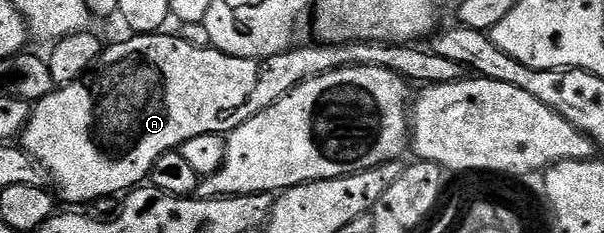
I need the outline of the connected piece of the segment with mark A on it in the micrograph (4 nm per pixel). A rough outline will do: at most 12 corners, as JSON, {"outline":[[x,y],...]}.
{"outline":[[132,34],[32,106],[21,147],[67,203],[226,136],[306,79],[465,75],[419,45],[242,59]]}

